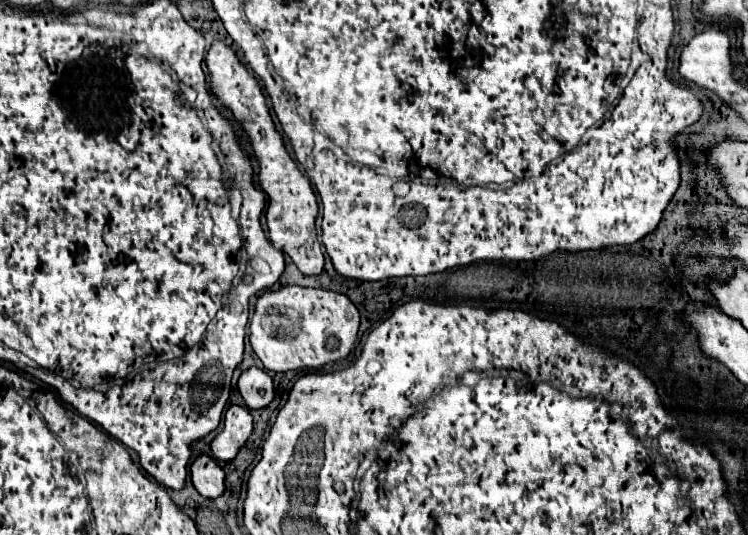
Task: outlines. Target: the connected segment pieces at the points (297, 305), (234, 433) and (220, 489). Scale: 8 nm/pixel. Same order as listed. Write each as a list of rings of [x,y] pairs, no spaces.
[[[291,284],[279,290],[267,290],[257,298],[249,330],[253,352],[265,370],[311,370],[341,360],[353,350],[359,330],[359,310],[343,294]]]
[[[229,406],[225,412],[223,432],[211,442],[211,450],[217,460],[229,462],[237,456],[241,446],[253,432],[253,418],[243,406]]]
[[[207,454],[191,464],[191,482],[203,498],[213,500],[225,492],[225,472]]]

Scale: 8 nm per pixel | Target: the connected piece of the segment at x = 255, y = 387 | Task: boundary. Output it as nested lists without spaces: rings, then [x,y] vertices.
[[[249,368],[239,376],[239,394],[243,396],[245,404],[249,410],[259,410],[265,408],[273,396],[275,396],[275,388],[273,388],[273,380],[271,376],[261,370],[261,368]]]

